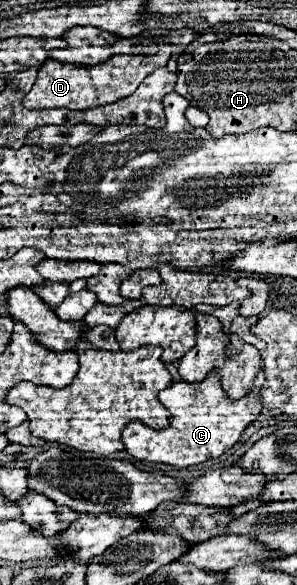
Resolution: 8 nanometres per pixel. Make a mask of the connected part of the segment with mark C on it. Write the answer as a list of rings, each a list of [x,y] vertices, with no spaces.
[[[210,372],[208,378],[198,384],[174,382],[170,388],[160,392],[160,402],[172,414],[170,428],[152,430],[136,420],[124,428],[122,440],[126,450],[136,460],[164,462],[176,468],[188,468],[194,464],[202,464],[210,458],[222,456],[226,448],[238,444],[246,426],[252,424],[262,410],[262,398],[254,394],[246,394],[240,400],[230,400],[228,394],[222,390],[220,374],[216,372]]]

